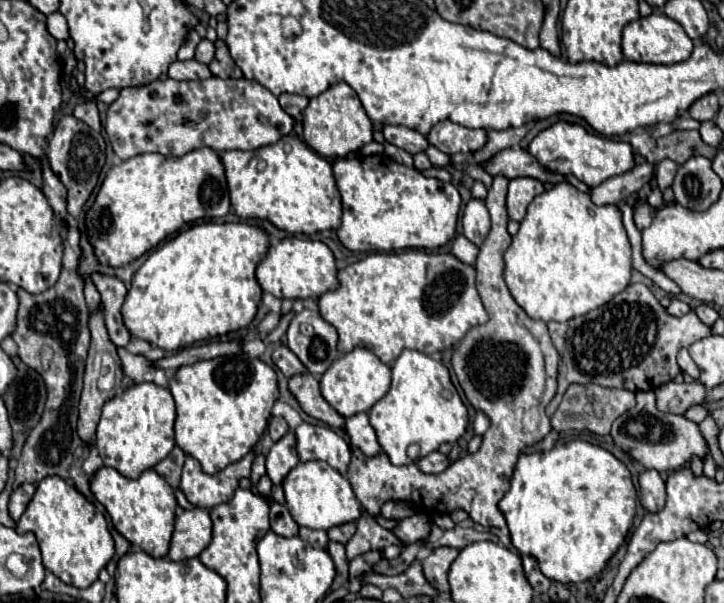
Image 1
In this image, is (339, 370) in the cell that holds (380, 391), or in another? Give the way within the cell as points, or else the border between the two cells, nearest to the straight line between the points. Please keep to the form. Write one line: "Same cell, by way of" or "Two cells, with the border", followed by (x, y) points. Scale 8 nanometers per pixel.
Same cell, by way of (355, 390)

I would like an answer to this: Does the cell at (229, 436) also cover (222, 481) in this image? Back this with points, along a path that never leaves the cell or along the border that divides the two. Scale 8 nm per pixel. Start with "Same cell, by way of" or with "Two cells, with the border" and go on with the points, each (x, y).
Two cells, with the border (198, 460), (201, 463), (203, 472), (216, 474), (219, 470), (223, 470), (229, 464), (237, 462), (237, 460), (246, 456), (256, 443)

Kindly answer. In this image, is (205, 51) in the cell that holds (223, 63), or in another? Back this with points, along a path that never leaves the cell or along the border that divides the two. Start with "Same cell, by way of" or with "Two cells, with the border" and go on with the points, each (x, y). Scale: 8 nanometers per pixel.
Two cells, with the border (208, 65), (212, 62), (212, 59), (215, 57), (214, 42)

